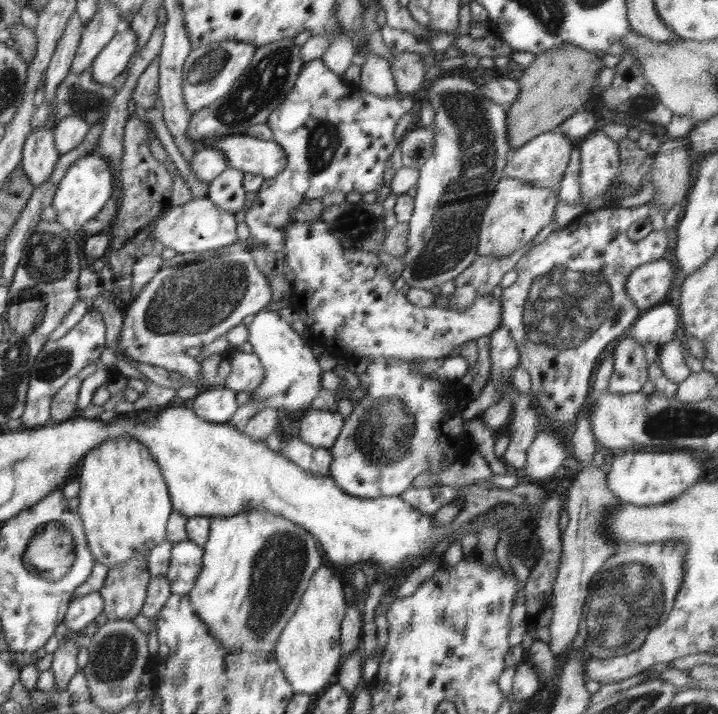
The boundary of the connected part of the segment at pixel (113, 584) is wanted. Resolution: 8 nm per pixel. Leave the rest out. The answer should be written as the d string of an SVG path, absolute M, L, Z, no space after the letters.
M134 556L126 563L120 563L120 565L109 569L105 582L99 590L102 599L104 599L103 610L100 616L96 617L96 620L90 622L83 629L84 633L91 637L105 622L118 619L133 620L142 610L147 596L149 579L150 571L148 571L147 557Z

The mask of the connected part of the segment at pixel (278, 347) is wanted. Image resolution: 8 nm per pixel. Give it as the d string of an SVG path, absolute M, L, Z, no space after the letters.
M268 308L254 315L254 320L248 326L248 333L247 344L254 347L253 354L260 359L266 371L262 384L252 392L250 399L253 402L265 402L267 408L288 410L296 417L311 409L313 400L322 389L320 377L323 371L310 345L302 340L290 323L282 320L278 312L272 312Z

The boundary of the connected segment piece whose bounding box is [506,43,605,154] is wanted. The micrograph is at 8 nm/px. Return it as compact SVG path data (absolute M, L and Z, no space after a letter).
M564 43L536 55L518 83L520 96L510 104L506 116L510 154L535 136L555 130L569 116L583 110L593 95L594 82L605 67L602 58L592 51L585 51L572 43Z

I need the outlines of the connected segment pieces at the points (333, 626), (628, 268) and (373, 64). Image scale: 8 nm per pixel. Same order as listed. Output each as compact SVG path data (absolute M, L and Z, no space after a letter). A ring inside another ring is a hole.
M322 565L314 571L300 604L282 630L272 656L292 687L293 694L318 696L334 680L344 659L341 653L341 624L348 608L344 584Z
M649 203L583 212L565 227L550 233L542 243L530 247L515 267L518 279L512 286L503 289L501 326L509 329L521 355L520 365L531 376L529 394L534 398L534 406L552 429L568 432L569 427L577 422L580 408L593 393L592 378L600 359L618 337L628 333L632 323L643 313L629 300L625 285L636 268L663 258L670 231L666 228L664 215L662 208ZM640 218L650 218L652 231L642 240L631 240L626 232Z
M364 49L364 51L358 53L364 56L366 61L361 66L361 80L354 87L364 89L364 91L381 97L399 92L387 59L369 49Z

